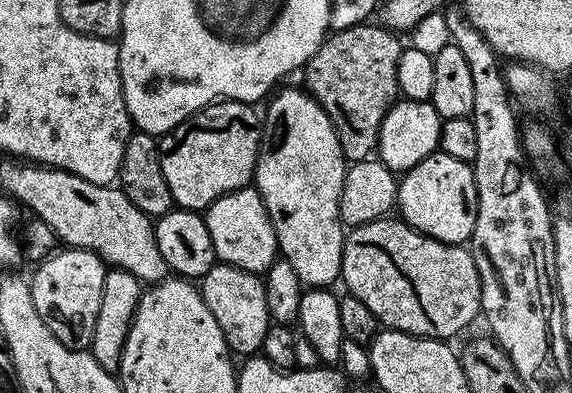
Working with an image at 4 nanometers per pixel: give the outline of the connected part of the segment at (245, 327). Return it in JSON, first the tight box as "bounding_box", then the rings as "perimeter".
{"bounding_box":[199,261,271,357],"perimeter":[[[218,261],[207,274],[201,276],[199,290],[207,309],[211,309],[211,317],[219,321],[219,329],[223,329],[230,352],[237,357],[256,356],[271,322],[264,278],[260,274]]]}

